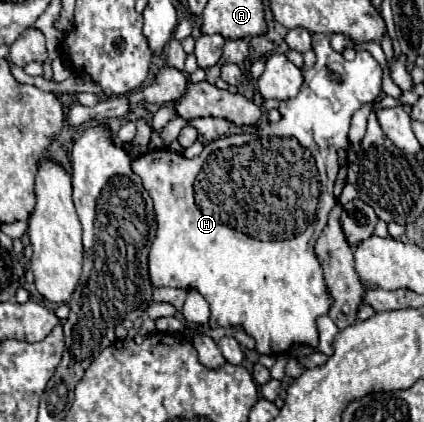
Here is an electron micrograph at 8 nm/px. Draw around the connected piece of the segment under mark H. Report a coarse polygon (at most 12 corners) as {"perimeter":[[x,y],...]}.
{"perimeter":[[312,34],[276,124],[132,160],[154,288],[280,356],[382,68]]}

